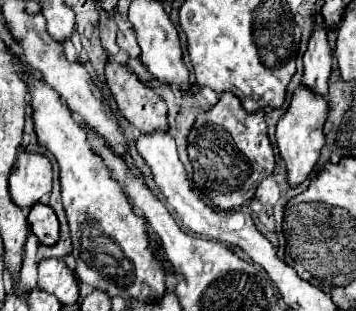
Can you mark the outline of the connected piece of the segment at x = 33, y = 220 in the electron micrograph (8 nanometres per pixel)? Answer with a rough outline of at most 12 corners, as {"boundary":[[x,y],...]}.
{"boundary":[[34,205],[30,229],[42,245],[58,241],[58,217],[50,205]]}

